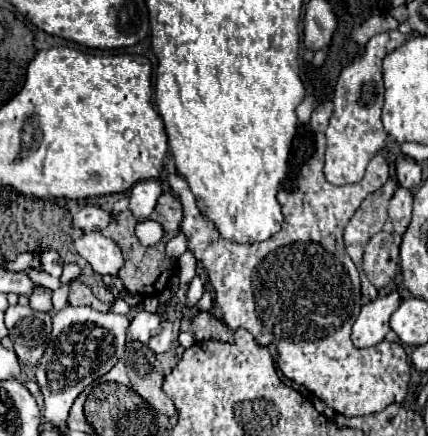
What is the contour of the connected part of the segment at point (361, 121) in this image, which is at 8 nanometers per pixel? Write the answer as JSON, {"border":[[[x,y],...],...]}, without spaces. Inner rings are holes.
{"border":[[[398,29],[378,33],[366,43],[362,57],[342,69],[338,83],[334,87],[334,113],[326,129],[328,147],[326,147],[324,175],[332,185],[358,183],[364,177],[368,161],[384,147],[386,131],[380,119],[380,109],[384,101],[382,59],[394,49],[398,49],[404,41],[406,35],[402,35]],[[362,85],[364,85],[364,99],[362,99]]]}

